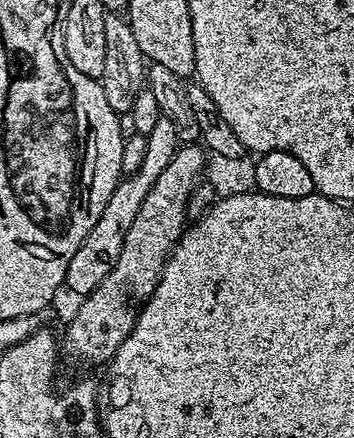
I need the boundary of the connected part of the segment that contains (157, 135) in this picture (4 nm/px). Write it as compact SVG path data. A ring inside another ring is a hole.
M161 115L158 123L154 123L154 131L146 134L146 155L142 155L142 163L138 171L131 175L121 176L120 181L114 187L114 195L110 195L110 203L106 203L106 211L98 215L98 223L90 227L90 235L82 239L82 247L74 251L74 259L70 259L70 267L66 267L66 279L64 280L67 292L87 295L114 271L114 263L118 263L118 255L122 255L122 243L126 231L134 224L134 219L138 215L138 207L142 207L142 199L146 199L150 187L154 187L154 182L162 171L166 171L166 163L170 163L172 156L176 154L182 142L174 123L170 119Z

